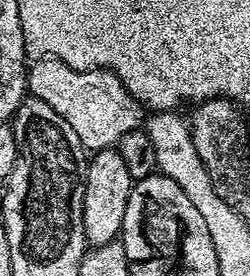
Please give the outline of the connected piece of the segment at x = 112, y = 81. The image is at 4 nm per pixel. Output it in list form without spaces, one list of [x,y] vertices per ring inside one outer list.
[[[57,58],[37,59],[28,72],[28,91],[48,104],[73,128],[87,151],[111,149],[146,122],[146,110],[108,70],[76,70]]]

